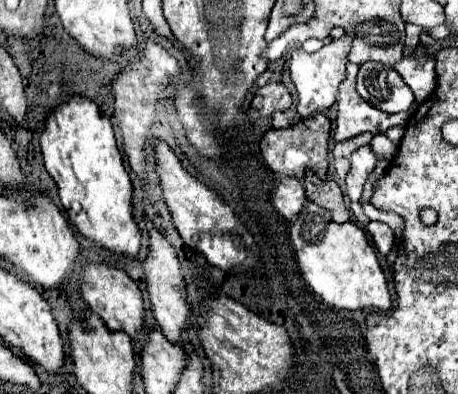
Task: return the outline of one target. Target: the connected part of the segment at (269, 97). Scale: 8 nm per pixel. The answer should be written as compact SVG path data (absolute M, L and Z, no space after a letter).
M267 83L259 87L251 101L251 107L263 117L269 117L277 111L287 111L291 104L291 94L283 83Z

